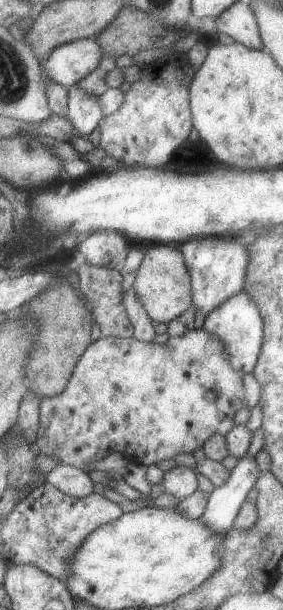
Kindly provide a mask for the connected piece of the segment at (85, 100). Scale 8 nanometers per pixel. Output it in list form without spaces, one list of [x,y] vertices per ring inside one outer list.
[[[78,85],[69,86],[67,89],[66,112],[79,136],[88,136],[104,117],[99,98],[82,90]]]

